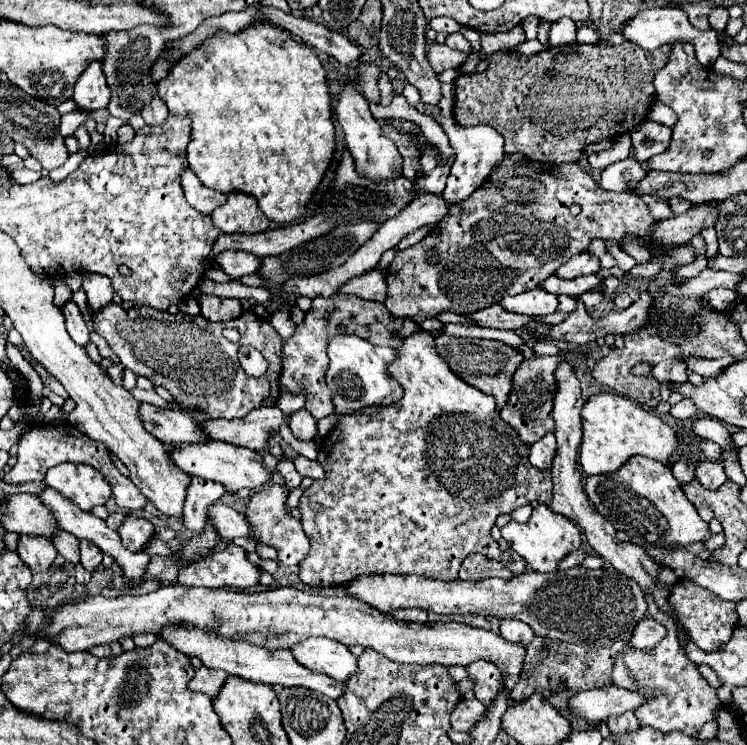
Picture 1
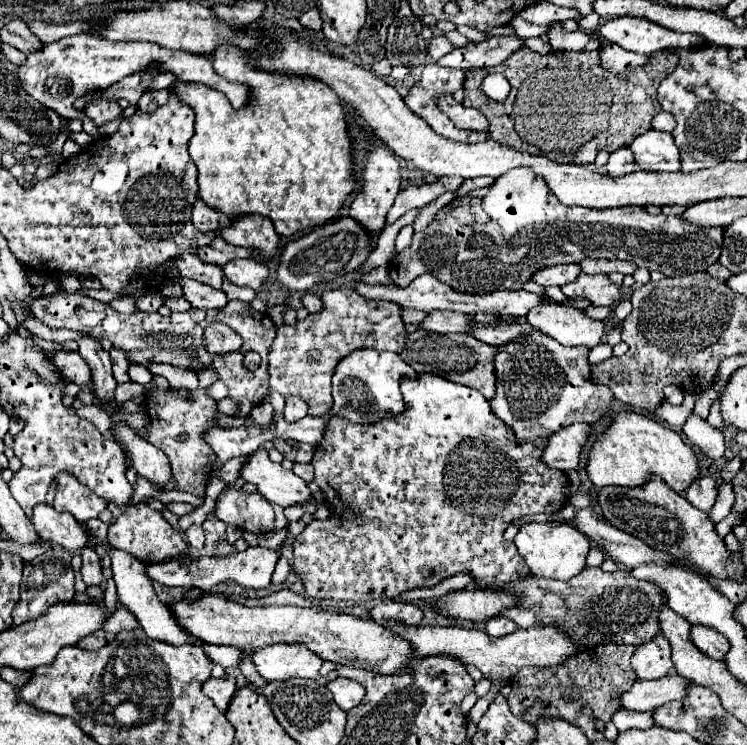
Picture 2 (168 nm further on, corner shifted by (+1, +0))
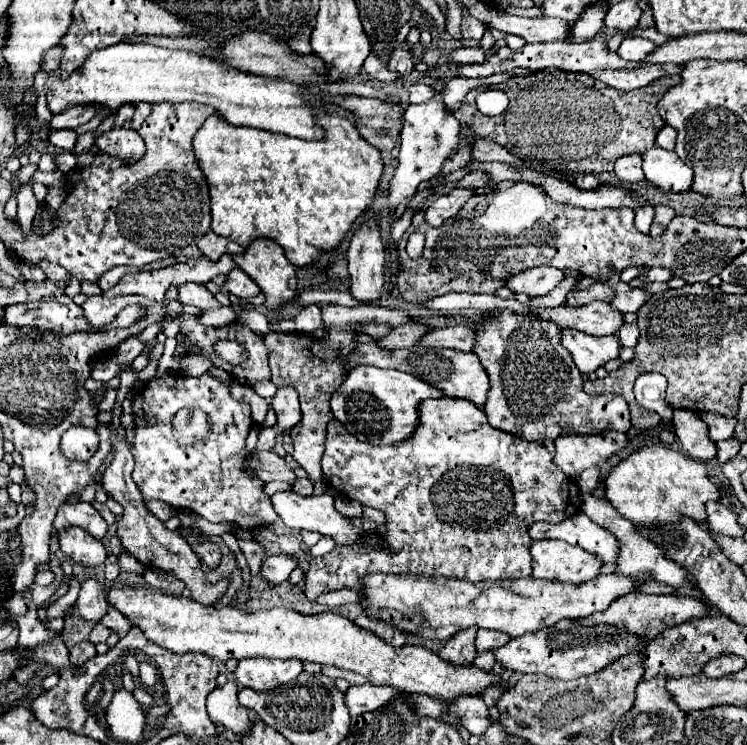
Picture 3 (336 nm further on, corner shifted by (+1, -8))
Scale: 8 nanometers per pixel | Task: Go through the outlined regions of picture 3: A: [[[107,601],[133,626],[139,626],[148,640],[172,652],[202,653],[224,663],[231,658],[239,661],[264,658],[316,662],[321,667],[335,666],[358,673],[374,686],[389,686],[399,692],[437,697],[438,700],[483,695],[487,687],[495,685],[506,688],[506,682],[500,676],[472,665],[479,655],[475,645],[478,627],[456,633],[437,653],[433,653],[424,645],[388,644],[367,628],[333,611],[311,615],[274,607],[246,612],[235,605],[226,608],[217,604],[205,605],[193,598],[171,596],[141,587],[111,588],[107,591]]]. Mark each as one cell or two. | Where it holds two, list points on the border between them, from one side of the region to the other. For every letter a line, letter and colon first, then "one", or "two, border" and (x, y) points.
A: two, border (436, 654), (453, 665), (471, 665)

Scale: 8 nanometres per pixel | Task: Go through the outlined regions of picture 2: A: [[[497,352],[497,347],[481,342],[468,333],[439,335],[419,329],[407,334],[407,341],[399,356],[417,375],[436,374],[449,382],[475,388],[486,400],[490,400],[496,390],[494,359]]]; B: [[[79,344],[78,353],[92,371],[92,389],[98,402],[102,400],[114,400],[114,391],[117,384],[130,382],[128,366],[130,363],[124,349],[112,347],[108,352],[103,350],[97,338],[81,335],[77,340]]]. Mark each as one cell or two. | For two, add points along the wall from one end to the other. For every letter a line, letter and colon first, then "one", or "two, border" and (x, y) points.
A: one
B: two, border (109, 352), (112, 375), (118, 383)

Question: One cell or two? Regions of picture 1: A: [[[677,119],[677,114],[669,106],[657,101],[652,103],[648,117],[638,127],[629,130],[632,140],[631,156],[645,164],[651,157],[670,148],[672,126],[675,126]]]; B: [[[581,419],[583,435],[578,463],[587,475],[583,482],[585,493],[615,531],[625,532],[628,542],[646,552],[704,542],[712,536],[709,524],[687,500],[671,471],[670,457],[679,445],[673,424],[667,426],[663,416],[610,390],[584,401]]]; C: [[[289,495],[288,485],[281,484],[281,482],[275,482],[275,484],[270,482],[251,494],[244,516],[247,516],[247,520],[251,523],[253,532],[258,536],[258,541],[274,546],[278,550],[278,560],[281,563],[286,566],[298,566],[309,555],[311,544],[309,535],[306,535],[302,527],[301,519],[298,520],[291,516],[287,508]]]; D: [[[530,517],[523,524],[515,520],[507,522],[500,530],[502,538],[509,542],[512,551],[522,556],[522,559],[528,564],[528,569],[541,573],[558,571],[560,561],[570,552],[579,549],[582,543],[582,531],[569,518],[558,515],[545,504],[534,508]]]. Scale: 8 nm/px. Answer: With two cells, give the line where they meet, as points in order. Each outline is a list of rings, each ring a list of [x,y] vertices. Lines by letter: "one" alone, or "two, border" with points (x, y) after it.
A: two, border (647, 117), (659, 123), (671, 127)
B: two, border (668, 464), (657, 459), (635, 454), (614, 471), (609, 471), (606, 474), (587, 475)
C: one
D: one

